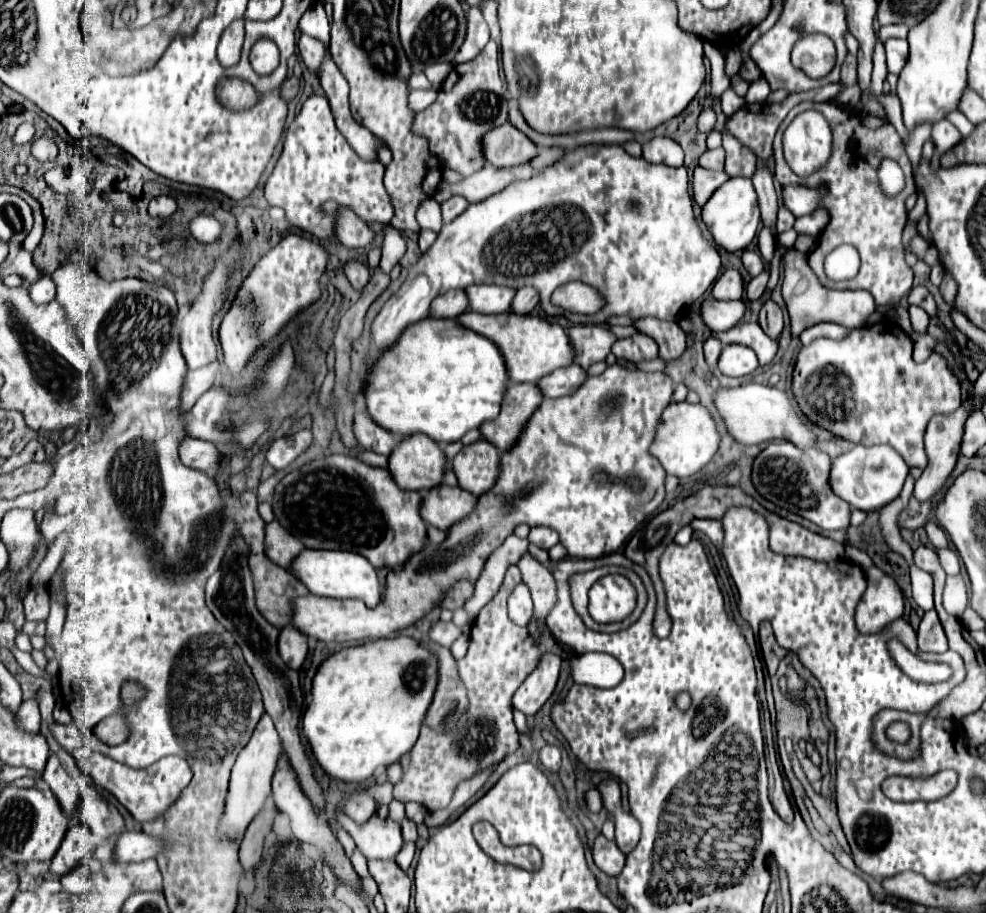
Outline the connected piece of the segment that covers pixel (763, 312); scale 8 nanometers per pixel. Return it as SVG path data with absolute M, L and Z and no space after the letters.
M766 301L762 305L762 309L760 309L760 325L770 337L774 337L774 339L780 337L780 333L784 329L784 315L782 315L782 309L774 301Z

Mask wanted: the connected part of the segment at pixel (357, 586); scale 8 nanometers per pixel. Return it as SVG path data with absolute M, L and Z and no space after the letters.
M304 549L302 555L298 555L298 563L294 563L294 573L302 583L308 587L312 595L320 597L340 597L340 599L362 599L368 607L376 607L382 601L382 585L378 581L378 575L362 555L354 555L352 551L324 551L324 549Z

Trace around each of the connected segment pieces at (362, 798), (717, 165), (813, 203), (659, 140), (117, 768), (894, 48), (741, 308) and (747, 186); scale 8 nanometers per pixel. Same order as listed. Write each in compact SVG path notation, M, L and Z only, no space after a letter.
M366 789L350 795L350 799L346 803L346 815L352 817L356 823L364 823L366 819L370 819L374 809L376 809L376 801L368 795Z
M708 149L702 157L700 157L700 165L704 169L724 169L724 149Z
M784 187L784 205L796 215L810 215L818 209L818 191L810 191L808 187Z
M656 137L644 145L644 155L648 163L664 163L670 167L682 167L684 165L684 153L680 145L674 139L668 137Z
M54 721L50 725L50 733L76 759L76 765L80 767L80 771L84 775L88 775L94 785L110 791L140 823L152 821L158 815L162 815L192 779L192 769L184 757L170 755L170 757L164 757L158 763L150 765L148 769L132 769L128 765L122 765L122 763L98 753L98 751L92 751L90 743L82 737L82 733L78 731L76 725L62 725L62 723Z
M888 39L886 41L886 61L888 61L888 73L898 75L908 59L908 41L900 39Z
M706 299L702 305L702 319L704 323L714 331L722 333L732 327L736 327L746 313L744 301L718 301L718 299Z
M748 177L728 179L702 207L702 219L708 225L708 231L712 233L718 245L722 245L730 253L744 251L752 243L760 225L760 207L758 207L758 197L752 179Z

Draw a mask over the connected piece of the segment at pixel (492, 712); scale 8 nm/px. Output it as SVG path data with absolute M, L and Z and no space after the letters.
M510 565L496 597L486 607L482 607L480 615L474 621L466 657L456 663L458 675L468 691L468 709L464 713L466 719L460 719L458 727L454 727L450 733L438 733L426 723L422 725L416 745L400 759L404 775L394 785L394 799L402 803L416 801L428 811L446 809L452 801L456 787L462 781L486 771L488 767L504 761L508 755L518 751L520 737L512 719L512 695L536 669L544 653L556 653L556 649L560 649L558 653L562 655L562 649L566 647L550 633L548 627L546 645L540 645L530 635L528 625L520 627L508 617L506 599L514 587L516 565Z

